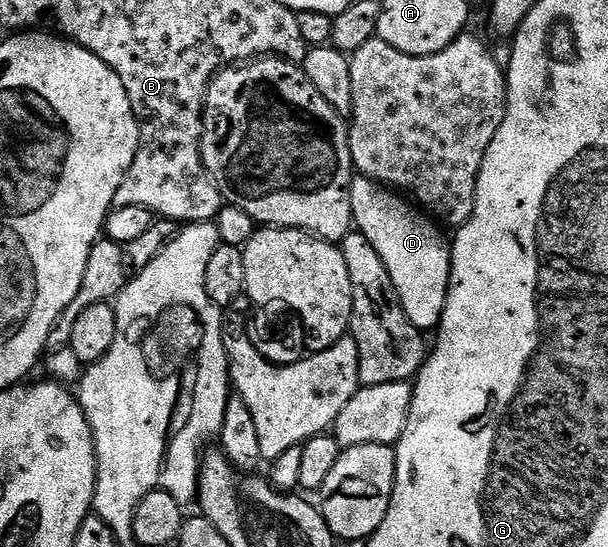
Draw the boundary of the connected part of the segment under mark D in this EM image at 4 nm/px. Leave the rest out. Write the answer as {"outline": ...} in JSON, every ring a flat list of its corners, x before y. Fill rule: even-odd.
{"outline":[[351,180,350,201,357,231,362,232,364,238,368,238,372,246,376,246,376,254,384,258,384,266,388,266,392,286,406,317,419,330,437,329,438,323,442,321,446,295,450,289,452,244,449,239,442,237,443,229,409,199,403,198,389,187,374,183,373,180]]}

